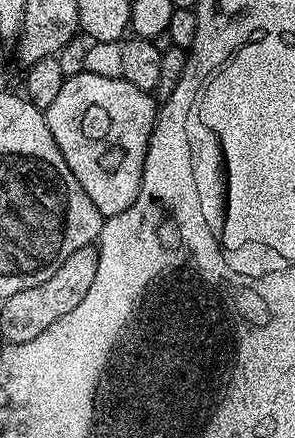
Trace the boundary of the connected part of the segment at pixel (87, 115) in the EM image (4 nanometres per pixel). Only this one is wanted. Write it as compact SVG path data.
M84 73L66 78L63 88L59 88L59 97L44 111L47 128L51 128L51 136L55 136L55 144L59 144L63 160L67 160L67 168L75 172L75 180L87 192L91 204L99 208L102 219L127 212L135 204L135 196L139 196L147 148L157 125L159 106L153 103L153 98L152 93L135 88L123 76L108 78Z

